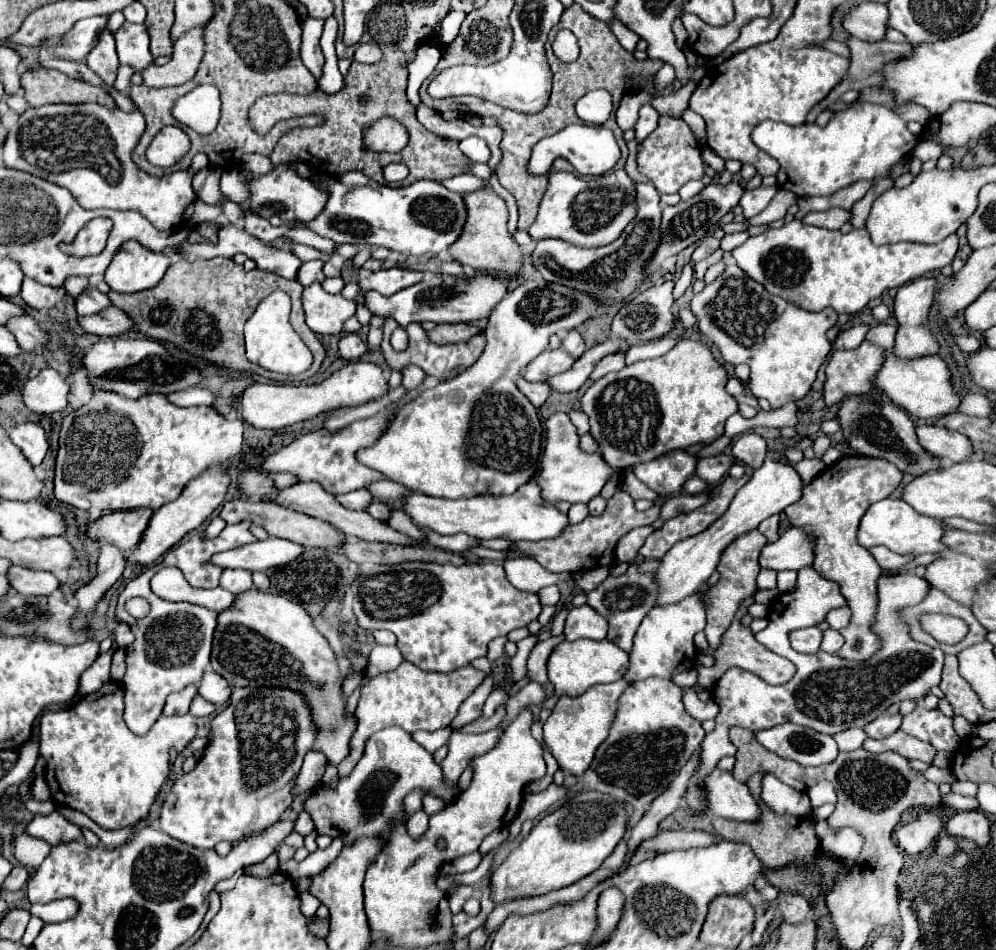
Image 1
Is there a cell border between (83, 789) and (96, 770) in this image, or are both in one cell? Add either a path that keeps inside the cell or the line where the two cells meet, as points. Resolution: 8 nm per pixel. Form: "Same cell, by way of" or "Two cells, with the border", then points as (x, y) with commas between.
Same cell, by way of (85, 778)

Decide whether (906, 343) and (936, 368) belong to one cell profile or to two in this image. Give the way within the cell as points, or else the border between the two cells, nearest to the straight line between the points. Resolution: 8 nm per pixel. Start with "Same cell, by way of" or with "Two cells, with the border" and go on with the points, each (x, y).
Two cells, with the border (895, 323), (898, 325), (898, 328), (894, 349), (895, 354), (899, 358), (911, 359), (926, 355), (937, 356)

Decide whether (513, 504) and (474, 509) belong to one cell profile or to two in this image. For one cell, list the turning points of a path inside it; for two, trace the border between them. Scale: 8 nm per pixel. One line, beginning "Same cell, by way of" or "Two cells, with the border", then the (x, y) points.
Same cell, by way of (493, 512)

